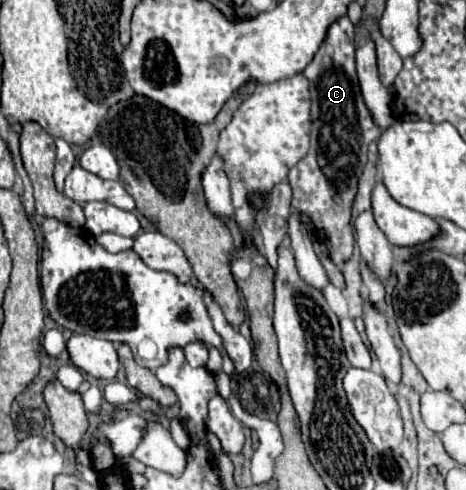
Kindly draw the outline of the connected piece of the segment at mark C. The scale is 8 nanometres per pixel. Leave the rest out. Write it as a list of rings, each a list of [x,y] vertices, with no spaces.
[[[340,16],[332,22],[314,60],[302,72],[310,82],[310,150],[288,174],[294,192],[292,206],[312,220],[318,238],[326,242],[328,254],[338,266],[352,256],[354,232],[350,226],[350,206],[366,164],[368,144],[382,134],[382,128],[374,124],[364,104],[354,68],[354,50],[354,26],[348,16]]]

